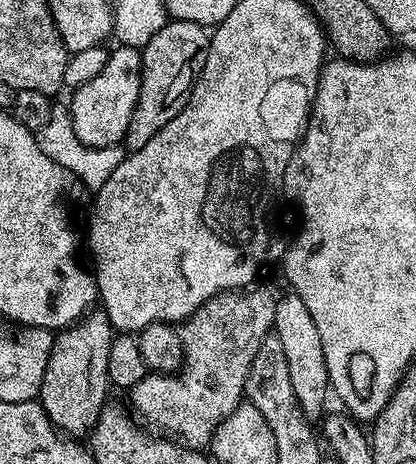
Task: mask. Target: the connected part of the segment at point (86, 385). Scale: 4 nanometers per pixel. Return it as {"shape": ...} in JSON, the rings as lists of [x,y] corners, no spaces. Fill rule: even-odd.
{"shape":[[[103,309],[89,310],[53,338],[50,361],[46,361],[38,402],[56,430],[65,436],[91,436],[100,414],[109,402],[106,360],[110,358],[113,338],[113,325]]]}

